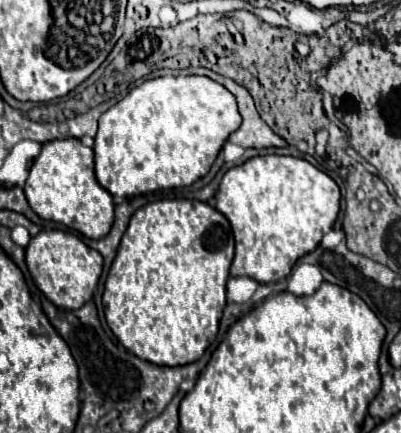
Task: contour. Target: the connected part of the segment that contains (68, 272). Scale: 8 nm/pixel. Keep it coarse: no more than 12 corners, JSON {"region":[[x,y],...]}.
{"region":[[56,228],[26,246],[46,298],[78,310],[102,274],[100,252]]}

